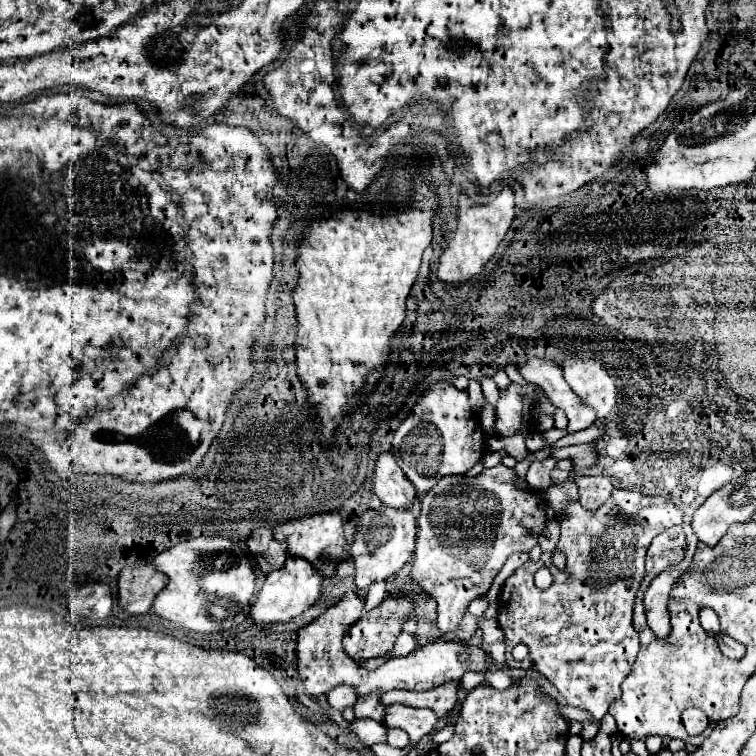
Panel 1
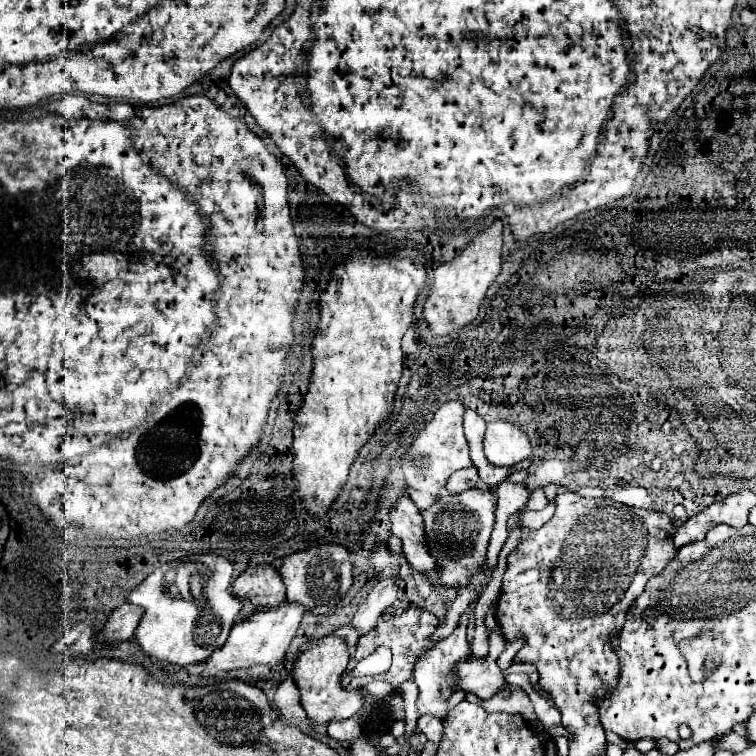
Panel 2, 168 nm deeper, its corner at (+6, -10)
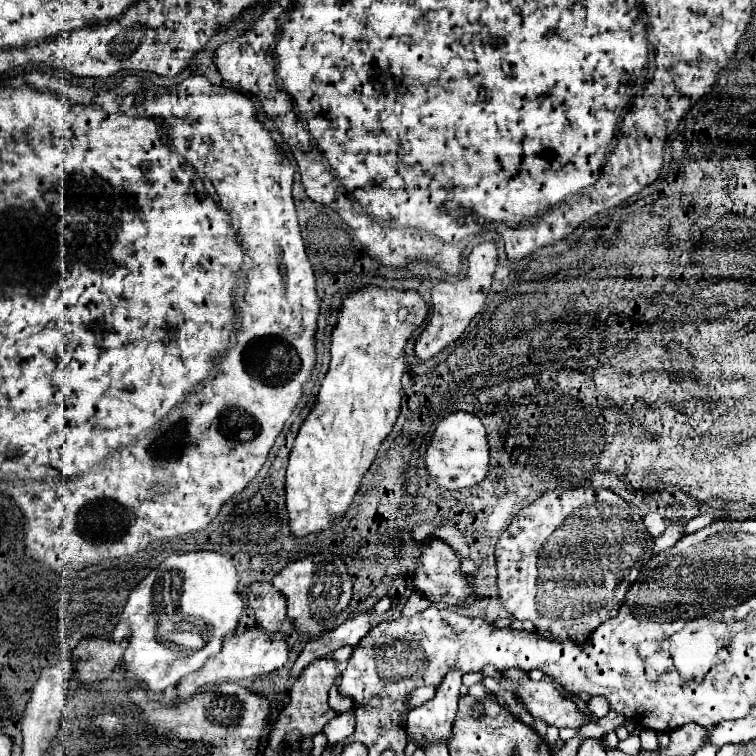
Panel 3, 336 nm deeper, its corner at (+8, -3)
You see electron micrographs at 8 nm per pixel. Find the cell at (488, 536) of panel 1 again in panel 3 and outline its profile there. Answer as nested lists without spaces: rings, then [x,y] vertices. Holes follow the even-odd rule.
[[[450,670],[438,686],[436,698],[408,712],[406,736],[414,742],[418,750],[424,750],[428,744],[448,744],[448,740],[452,740],[460,686],[462,672]]]

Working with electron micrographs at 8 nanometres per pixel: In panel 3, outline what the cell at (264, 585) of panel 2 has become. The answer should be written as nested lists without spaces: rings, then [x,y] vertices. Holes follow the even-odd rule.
[[[254,584],[248,590],[248,602],[256,612],[258,628],[264,632],[280,632],[286,620],[286,598],[272,584]]]

